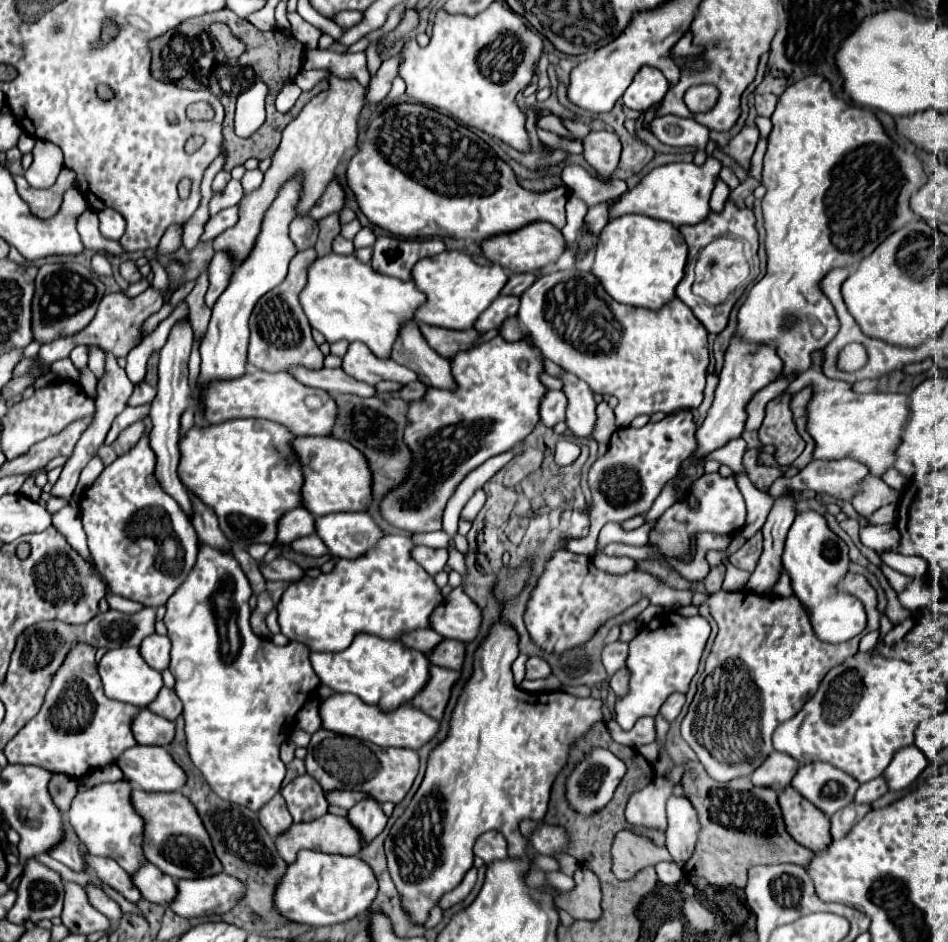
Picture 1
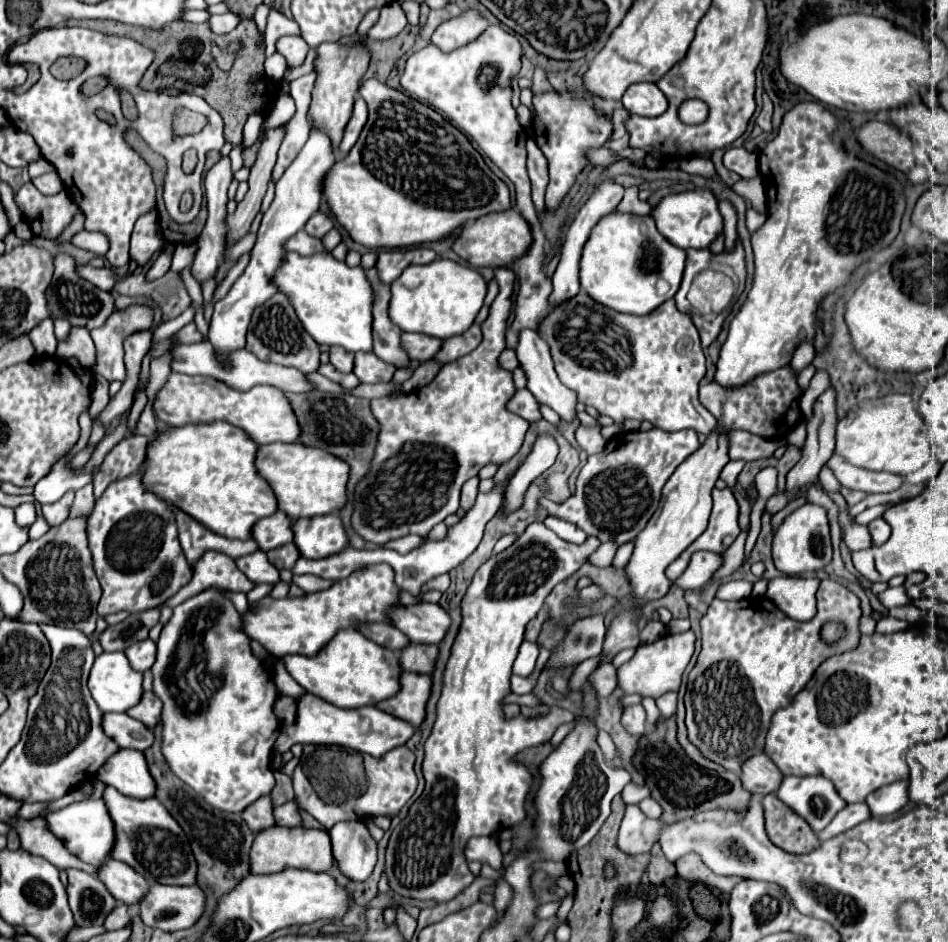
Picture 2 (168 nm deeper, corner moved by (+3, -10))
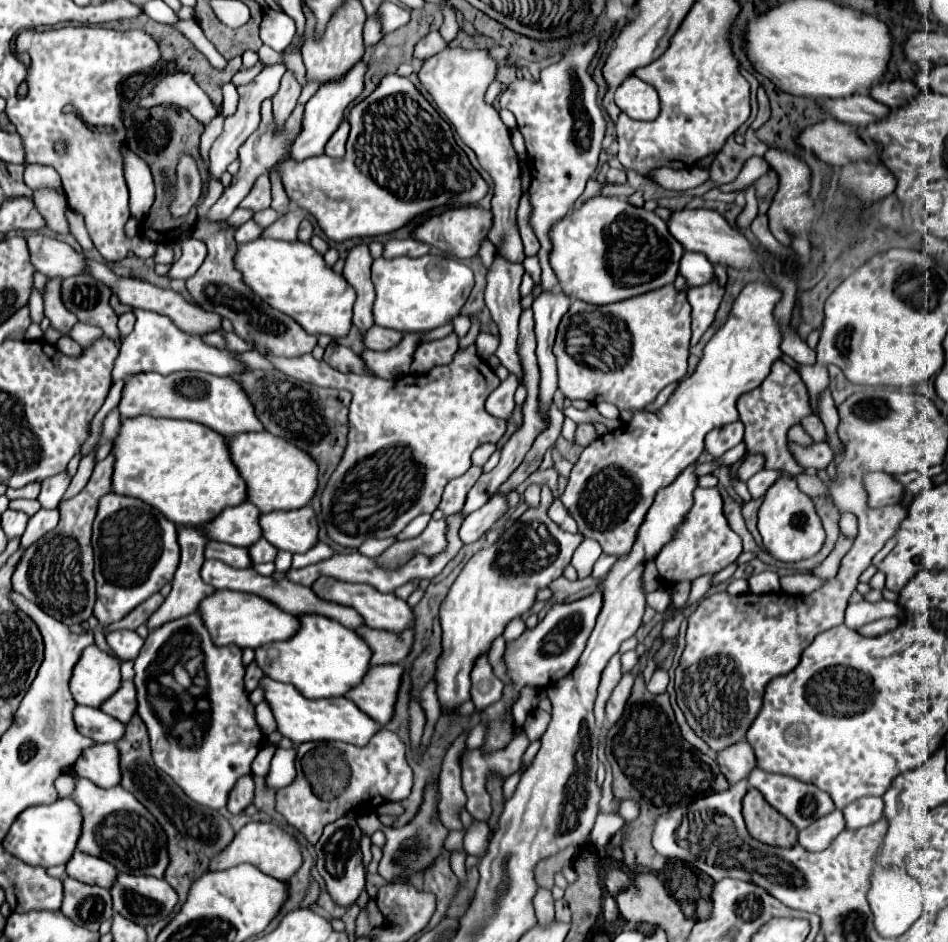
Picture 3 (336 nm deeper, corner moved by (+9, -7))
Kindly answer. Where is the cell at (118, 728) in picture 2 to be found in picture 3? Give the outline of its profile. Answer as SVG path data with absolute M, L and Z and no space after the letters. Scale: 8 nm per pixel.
M76 705L74 721L82 735L94 739L96 743L116 743L126 733L126 725L100 709Z

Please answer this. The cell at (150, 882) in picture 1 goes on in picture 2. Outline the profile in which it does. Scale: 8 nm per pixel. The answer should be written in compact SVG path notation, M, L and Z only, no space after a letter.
M106 858L100 864L96 876L108 888L108 892L124 904L140 902L140 894L144 894L144 890L148 890L148 882L144 878L140 878L140 874L136 874L136 870L132 870L130 866L124 866L124 862L116 862L112 858Z

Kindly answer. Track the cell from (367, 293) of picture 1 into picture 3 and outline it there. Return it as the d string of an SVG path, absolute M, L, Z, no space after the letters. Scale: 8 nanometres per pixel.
M254 239L238 245L236 267L242 271L246 285L274 309L290 315L306 333L328 335L332 339L346 337L352 329L354 289L326 265L324 257L308 243Z

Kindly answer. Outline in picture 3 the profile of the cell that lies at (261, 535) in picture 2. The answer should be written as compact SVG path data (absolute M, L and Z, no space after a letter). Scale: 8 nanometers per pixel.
M242 503L238 507L224 509L214 521L202 525L212 541L222 541L238 547L252 547L262 537L262 527L258 523L260 511L256 505Z

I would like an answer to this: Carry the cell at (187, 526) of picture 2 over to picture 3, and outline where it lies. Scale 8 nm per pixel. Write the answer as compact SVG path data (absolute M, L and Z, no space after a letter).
M178 527L178 545L180 545L180 565L178 565L178 571L174 575L174 581L172 581L172 591L170 595L164 599L164 603L160 605L160 609L150 617L148 621L148 627L154 629L166 621L172 621L172 619L178 619L178 617L184 617L184 615L190 615L194 611L198 611L202 599L214 595L214 589L210 585L206 585L202 579L200 579L200 567L204 563L204 555L202 551L206 549L206 543L210 539L206 537L206 533L202 529L196 529L196 527Z

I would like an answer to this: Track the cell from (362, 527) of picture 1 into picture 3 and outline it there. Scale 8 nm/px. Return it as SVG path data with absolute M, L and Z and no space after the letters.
M310 505L294 511L274 511L260 517L262 537L280 551L306 553L318 543L318 519Z

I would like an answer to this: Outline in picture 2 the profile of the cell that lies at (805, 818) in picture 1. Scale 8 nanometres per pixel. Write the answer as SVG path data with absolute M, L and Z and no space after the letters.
M766 794L762 806L766 834L782 850L792 854L804 854L812 852L820 844L812 828L804 822L804 818L792 814L792 810L788 810L788 806L784 806L784 802L776 798L776 794Z

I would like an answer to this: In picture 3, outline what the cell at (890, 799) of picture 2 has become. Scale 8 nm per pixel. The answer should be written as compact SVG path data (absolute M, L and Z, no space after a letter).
M866 797L850 803L844 809L848 829L860 829L876 823L882 817L882 797Z

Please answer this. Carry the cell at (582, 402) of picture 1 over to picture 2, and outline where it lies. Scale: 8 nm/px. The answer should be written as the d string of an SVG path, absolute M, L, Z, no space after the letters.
M528 328L520 330L518 334L518 344L516 344L516 358L518 358L518 364L520 368L524 370L526 374L526 388L534 394L534 398L540 402L540 404L546 404L550 406L560 418L564 420L572 420L576 416L576 410L574 410L574 404L576 404L576 394L572 394L572 390L566 390L566 386L562 386L562 382L558 380L556 376L556 370L554 370L554 364L552 364L552 358L550 358L550 352L548 352L548 344L540 338L538 332L532 332Z

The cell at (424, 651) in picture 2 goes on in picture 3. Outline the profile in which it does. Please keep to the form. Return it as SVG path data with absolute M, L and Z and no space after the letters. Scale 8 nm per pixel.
M360 627L358 633L374 651L372 665L402 663L406 659L406 655L410 653L410 647L414 645L414 631L412 629L408 629L404 633L390 633L390 631Z

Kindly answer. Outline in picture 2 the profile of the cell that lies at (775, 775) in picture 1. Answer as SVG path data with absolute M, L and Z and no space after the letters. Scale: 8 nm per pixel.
M754 754L740 768L742 786L752 794L770 794L780 784L780 770L766 754Z

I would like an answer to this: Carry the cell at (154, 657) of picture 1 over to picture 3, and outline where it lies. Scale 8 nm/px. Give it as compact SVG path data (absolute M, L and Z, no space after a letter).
M112 631L106 635L106 641L120 661L134 661L144 643L136 631Z

